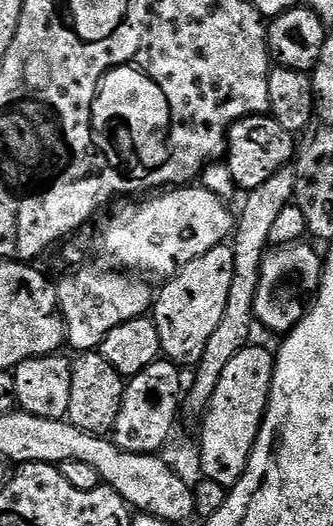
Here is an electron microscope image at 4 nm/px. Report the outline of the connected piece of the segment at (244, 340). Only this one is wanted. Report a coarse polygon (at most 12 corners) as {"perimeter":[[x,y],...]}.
{"perimeter":[[296,168],[243,196],[222,322],[182,411],[203,416],[222,369],[249,346],[270,229],[293,206]]}

